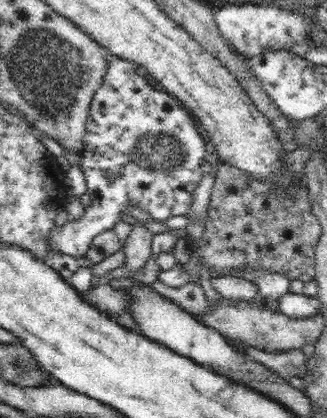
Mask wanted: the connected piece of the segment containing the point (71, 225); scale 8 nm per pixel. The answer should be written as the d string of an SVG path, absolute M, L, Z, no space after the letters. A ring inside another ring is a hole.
M106 59L106 71L88 107L78 151L92 205L78 221L66 219L62 227L48 233L48 251L82 259L96 235L114 229L128 215L126 207L140 207L140 211L162 223L188 215L194 191L204 177L200 165L206 157L206 143L180 103L178 97L172 97L166 89L158 91L144 75L138 75L134 61Z

